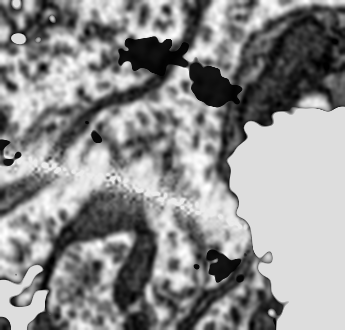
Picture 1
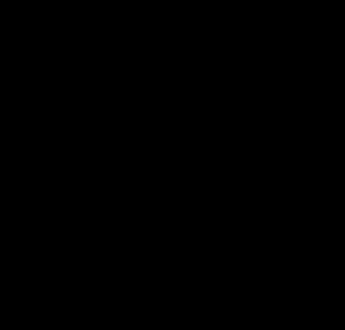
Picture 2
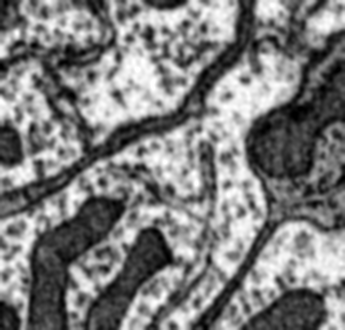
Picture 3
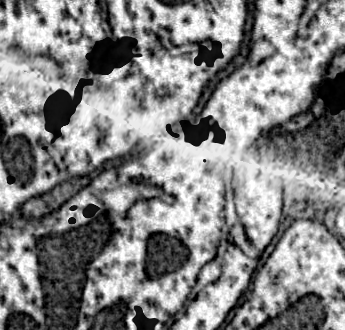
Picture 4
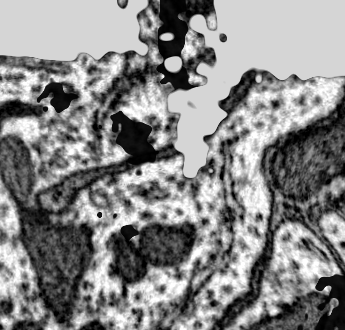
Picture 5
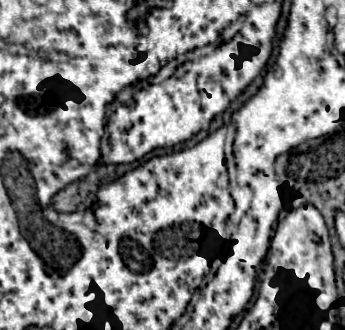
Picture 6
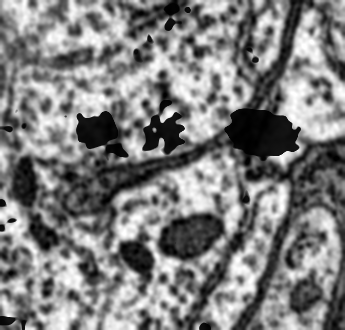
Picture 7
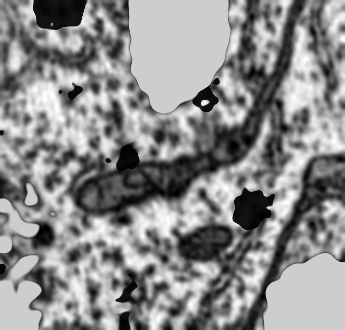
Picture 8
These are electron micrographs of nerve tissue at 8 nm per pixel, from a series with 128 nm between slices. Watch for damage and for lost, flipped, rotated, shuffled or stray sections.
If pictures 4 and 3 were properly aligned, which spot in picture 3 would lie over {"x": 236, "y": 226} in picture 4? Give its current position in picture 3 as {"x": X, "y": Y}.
{"x": 228, "y": 223}

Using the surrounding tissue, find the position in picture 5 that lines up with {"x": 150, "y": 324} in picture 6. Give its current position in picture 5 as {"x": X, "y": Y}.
{"x": 146, "y": 329}

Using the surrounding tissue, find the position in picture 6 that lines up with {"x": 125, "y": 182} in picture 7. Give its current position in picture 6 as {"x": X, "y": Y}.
{"x": 128, "y": 180}

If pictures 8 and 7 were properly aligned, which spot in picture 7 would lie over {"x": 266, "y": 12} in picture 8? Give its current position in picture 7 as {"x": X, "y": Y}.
{"x": 270, "y": 15}

